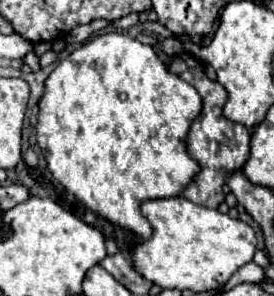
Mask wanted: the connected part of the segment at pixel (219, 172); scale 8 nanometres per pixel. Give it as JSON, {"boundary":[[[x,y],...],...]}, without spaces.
{"boundary":[[[179,53],[179,55],[171,57],[167,67],[177,77],[181,77],[189,85],[193,85],[197,89],[197,93],[201,95],[201,99],[203,99],[203,109],[201,109],[199,117],[193,121],[193,125],[189,129],[189,137],[187,137],[187,151],[201,165],[201,171],[189,183],[189,187],[183,191],[183,197],[193,201],[193,203],[201,203],[205,207],[217,209],[217,205],[223,203],[223,199],[225,199],[223,197],[223,185],[225,185],[227,177],[231,173],[239,171],[243,167],[243,163],[247,161],[247,157],[249,157],[251,133],[245,125],[233,123],[233,121],[223,117],[223,105],[227,103],[227,91],[219,81],[211,81],[205,75],[203,63],[199,59],[195,59],[189,53]]]}

